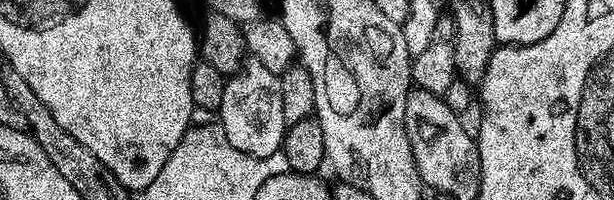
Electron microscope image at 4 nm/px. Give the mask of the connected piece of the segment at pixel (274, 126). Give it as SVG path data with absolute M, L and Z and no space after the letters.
M249 58L244 66L225 82L222 93L222 105L218 112L219 126L224 128L224 135L243 155L253 155L256 159L270 157L270 153L281 150L284 146L286 124L282 117L282 85L279 75L270 73L262 61Z

